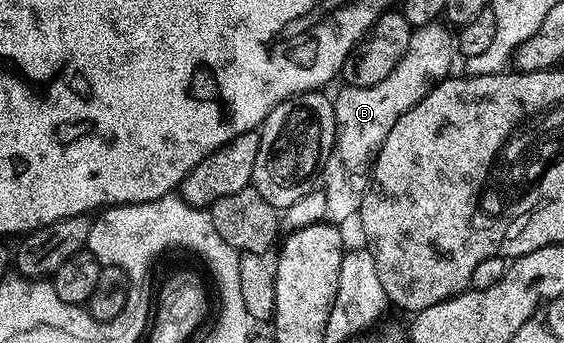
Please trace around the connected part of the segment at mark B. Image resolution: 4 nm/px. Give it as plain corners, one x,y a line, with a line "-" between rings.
441,22
414,28
407,54
399,58
399,66
395,66
395,70
391,70
383,82
375,82
375,86
366,88
342,87
342,92
333,100
337,137
331,154
319,173
319,183
306,196
284,209
284,223
286,220
289,226
300,226
342,222
341,220
349,220
352,216
354,219
360,213
370,181
366,173
372,169
377,152
383,146
391,126
395,126
401,115
419,103
440,80
450,75
449,67
453,64
453,56
455,57
455,36
448,30
450,31

